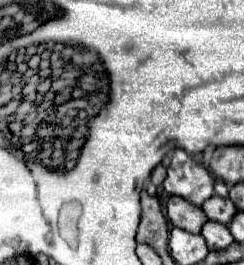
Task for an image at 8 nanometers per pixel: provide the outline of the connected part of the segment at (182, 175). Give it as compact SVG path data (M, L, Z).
M176 149L162 187L166 193L184 197L186 201L200 207L214 195L214 183L216 179L206 167L198 165L186 151Z

